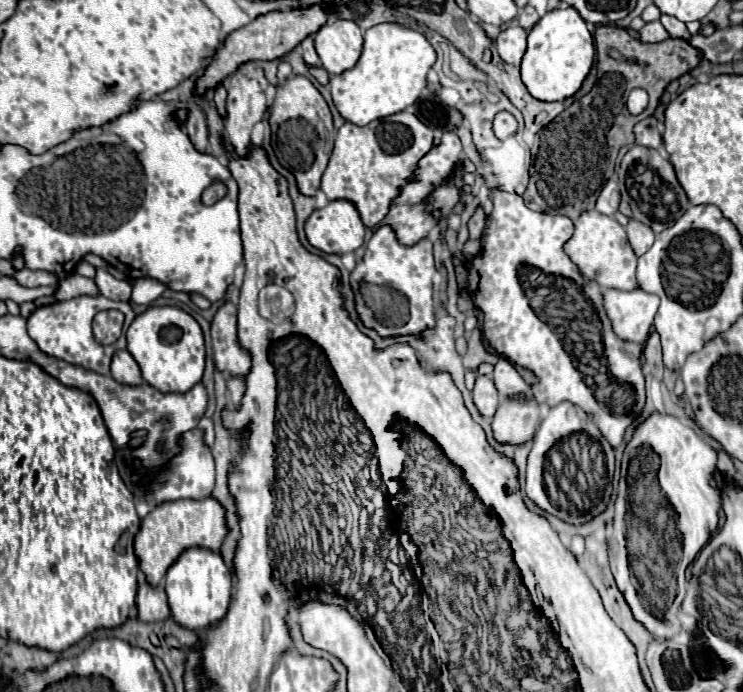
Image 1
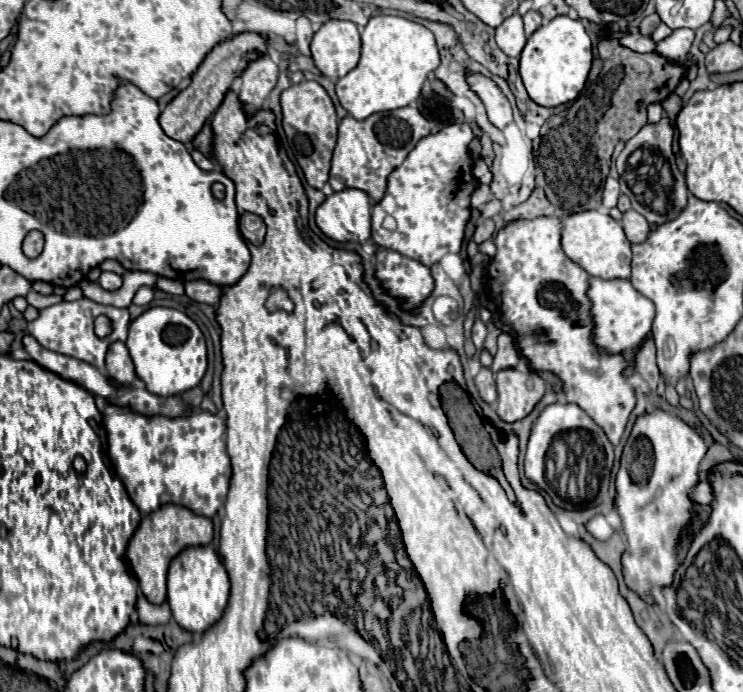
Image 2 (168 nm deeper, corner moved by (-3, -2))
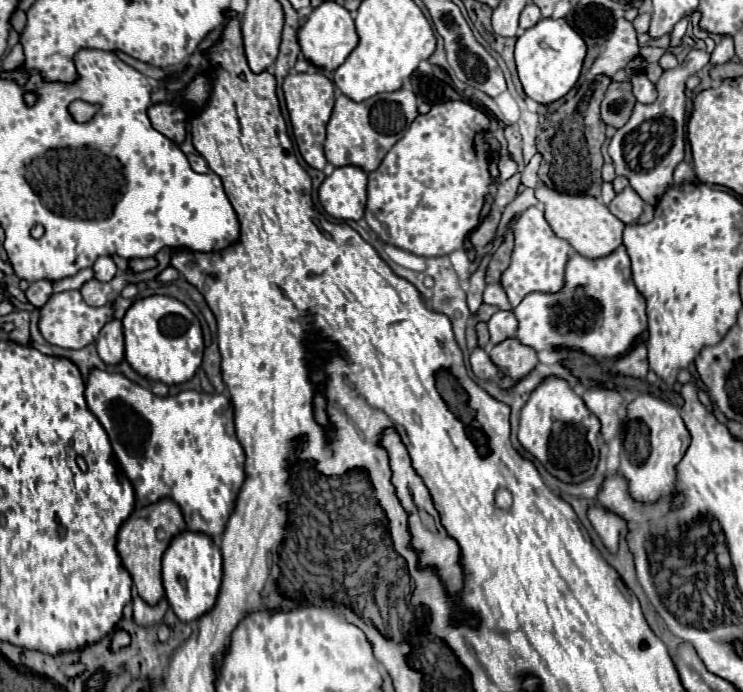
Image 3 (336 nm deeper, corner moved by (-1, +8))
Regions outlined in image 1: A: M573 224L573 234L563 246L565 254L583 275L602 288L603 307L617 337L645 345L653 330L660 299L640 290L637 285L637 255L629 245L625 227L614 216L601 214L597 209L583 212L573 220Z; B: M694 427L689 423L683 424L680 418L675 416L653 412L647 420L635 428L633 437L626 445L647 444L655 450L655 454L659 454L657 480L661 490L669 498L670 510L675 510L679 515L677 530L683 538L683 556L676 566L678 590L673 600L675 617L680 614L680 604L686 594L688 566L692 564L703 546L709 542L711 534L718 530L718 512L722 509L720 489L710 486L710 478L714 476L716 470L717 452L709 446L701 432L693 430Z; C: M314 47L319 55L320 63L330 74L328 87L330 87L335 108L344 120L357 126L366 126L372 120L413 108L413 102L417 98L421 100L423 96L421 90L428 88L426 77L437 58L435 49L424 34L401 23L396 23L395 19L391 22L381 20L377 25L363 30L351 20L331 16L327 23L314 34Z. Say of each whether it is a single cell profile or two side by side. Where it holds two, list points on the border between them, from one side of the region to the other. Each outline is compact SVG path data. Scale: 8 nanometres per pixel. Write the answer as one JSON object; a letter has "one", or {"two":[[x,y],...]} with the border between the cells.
{"A":{"two":[[638,287],[628,290],[616,288],[605,288],[603,290]]},"B":"one","C":{"two":[[363,30],[362,48],[356,62],[349,69],[330,76]]}}

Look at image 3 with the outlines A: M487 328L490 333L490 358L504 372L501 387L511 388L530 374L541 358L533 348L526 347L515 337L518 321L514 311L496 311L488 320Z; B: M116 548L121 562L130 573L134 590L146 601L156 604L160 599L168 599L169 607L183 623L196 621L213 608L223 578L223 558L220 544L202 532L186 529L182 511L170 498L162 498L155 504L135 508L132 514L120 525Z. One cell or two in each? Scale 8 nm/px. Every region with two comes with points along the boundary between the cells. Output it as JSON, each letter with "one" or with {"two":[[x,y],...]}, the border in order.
{"A":{"two":[[514,336],[509,336],[498,343],[490,345]]},"B":{"two":[[185,529],[177,533],[170,540],[160,560],[161,582],[165,596]]}}

